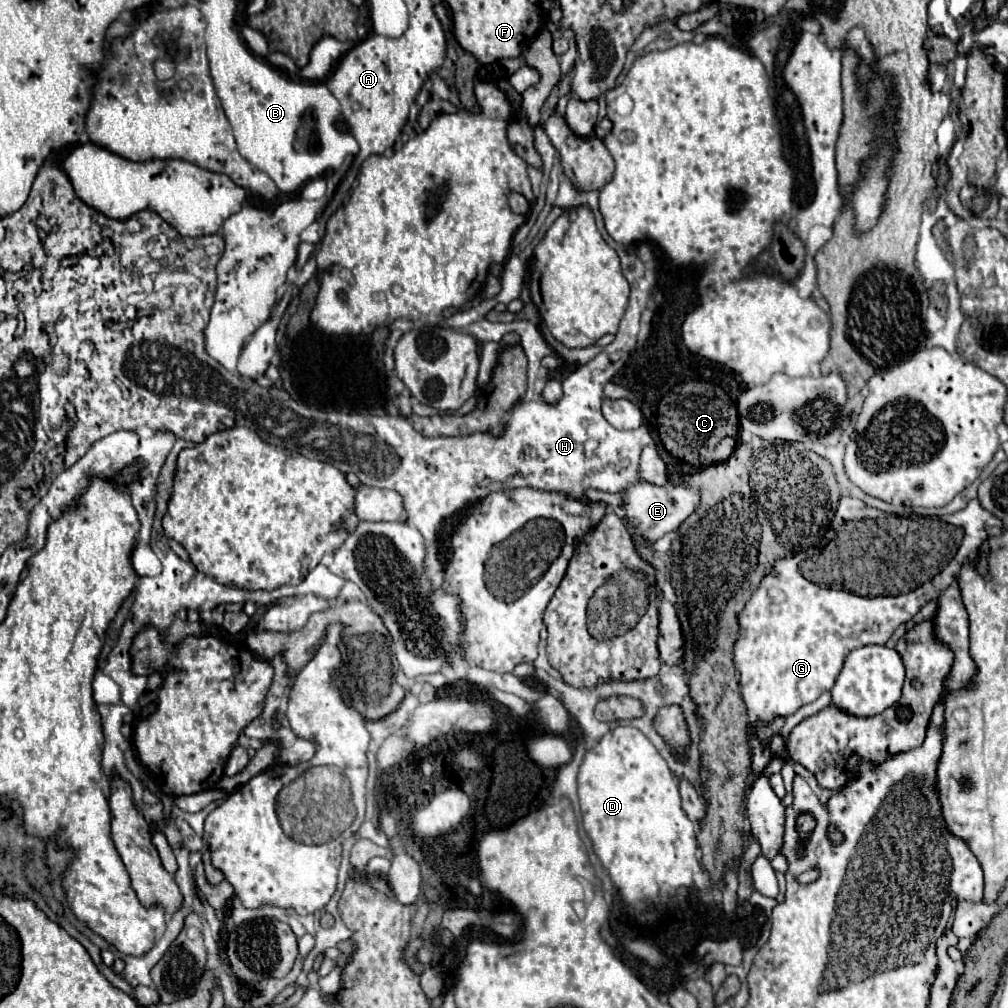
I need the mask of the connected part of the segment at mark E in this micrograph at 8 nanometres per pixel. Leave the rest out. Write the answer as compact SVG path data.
M642 481L642 483L630 487L624 493L600 495L598 491L588 491L588 495L598 497L600 501L612 503L612 511L616 515L620 515L620 511L616 511L616 507L622 507L620 501L624 501L624 517L628 517L630 523L636 523L636 527L640 527L640 533L644 537L648 537L650 541L656 541L662 535L666 535L668 531L678 529L696 511L696 507L700 505L700 491L694 489L694 487L690 487L690 485L686 485L686 483L660 487L660 485L650 485L650 483Z

